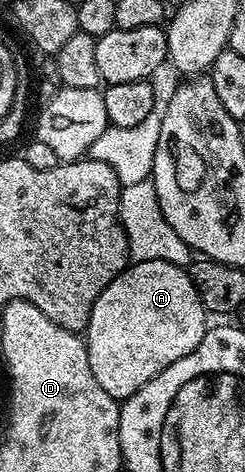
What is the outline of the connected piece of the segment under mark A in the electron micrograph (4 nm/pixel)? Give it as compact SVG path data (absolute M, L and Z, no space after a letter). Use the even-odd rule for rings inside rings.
M163 260L134 262L99 293L84 332L95 381L118 401L131 398L167 365L187 357L203 341L207 312L188 270Z

